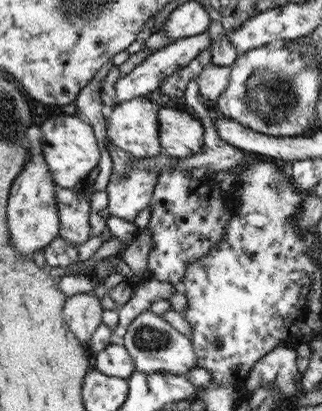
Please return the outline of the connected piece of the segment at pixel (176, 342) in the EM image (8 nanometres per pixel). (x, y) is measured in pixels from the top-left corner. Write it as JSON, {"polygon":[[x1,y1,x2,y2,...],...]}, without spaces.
{"polygon":[[150,310,141,313,129,325,126,335,120,340,128,350,135,370,141,373,173,373,173,375,186,376,196,367,196,356,190,343,183,333,179,333,161,316]]}

